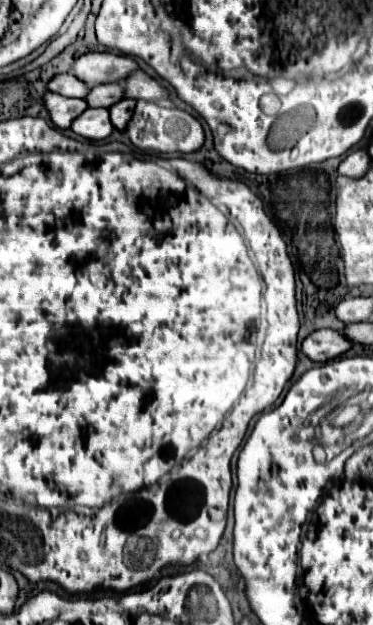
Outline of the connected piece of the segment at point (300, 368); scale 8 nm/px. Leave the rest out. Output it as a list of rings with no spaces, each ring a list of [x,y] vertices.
[[[301,349],[298,350],[298,362],[294,371],[294,374],[290,380],[291,383],[294,383],[297,381],[303,373],[305,373],[307,370],[312,368],[315,363],[311,360],[307,360],[308,358],[302,353]]]

